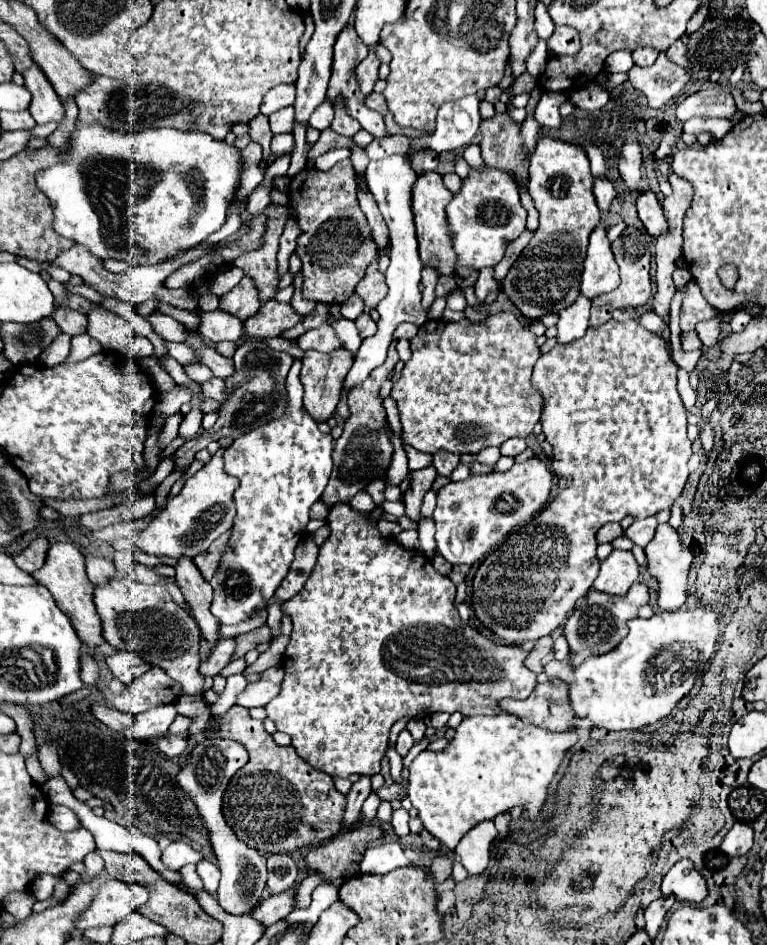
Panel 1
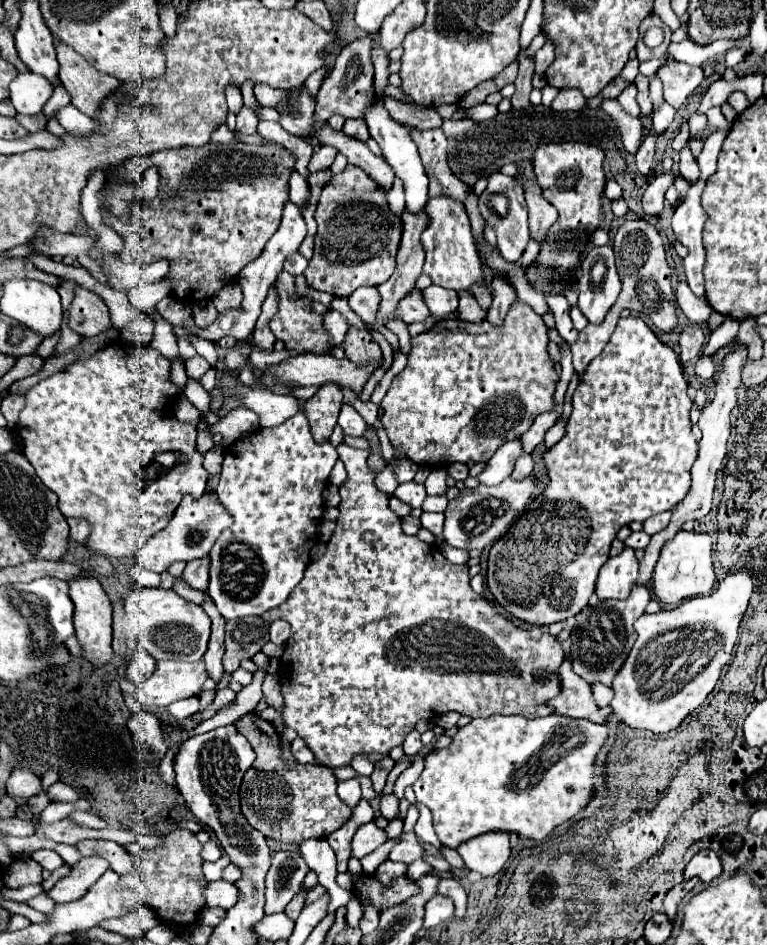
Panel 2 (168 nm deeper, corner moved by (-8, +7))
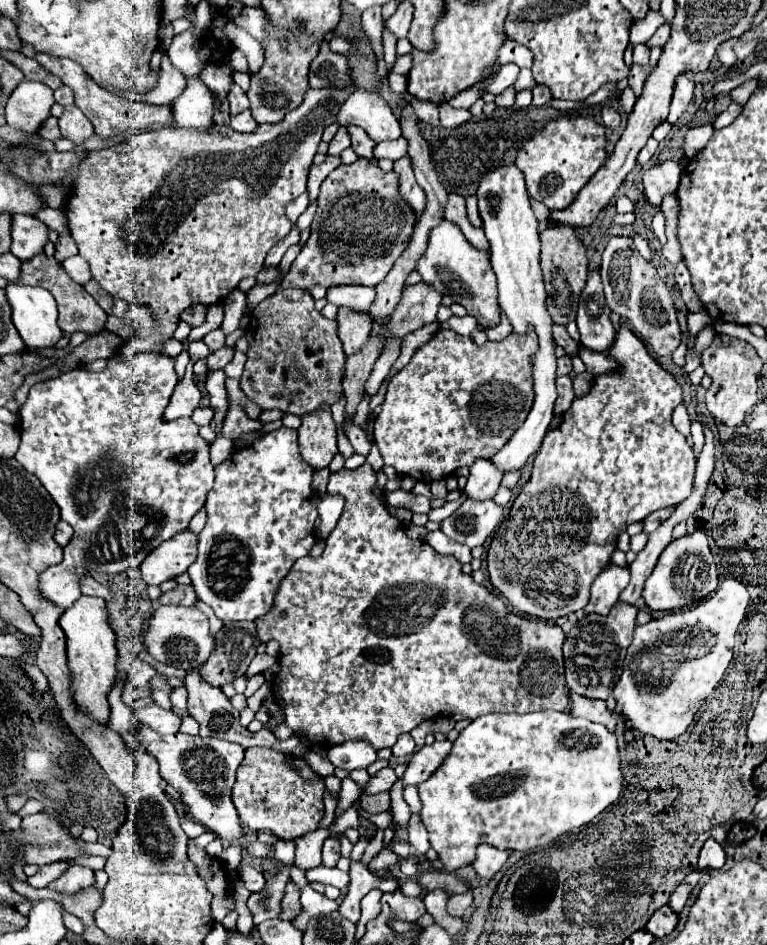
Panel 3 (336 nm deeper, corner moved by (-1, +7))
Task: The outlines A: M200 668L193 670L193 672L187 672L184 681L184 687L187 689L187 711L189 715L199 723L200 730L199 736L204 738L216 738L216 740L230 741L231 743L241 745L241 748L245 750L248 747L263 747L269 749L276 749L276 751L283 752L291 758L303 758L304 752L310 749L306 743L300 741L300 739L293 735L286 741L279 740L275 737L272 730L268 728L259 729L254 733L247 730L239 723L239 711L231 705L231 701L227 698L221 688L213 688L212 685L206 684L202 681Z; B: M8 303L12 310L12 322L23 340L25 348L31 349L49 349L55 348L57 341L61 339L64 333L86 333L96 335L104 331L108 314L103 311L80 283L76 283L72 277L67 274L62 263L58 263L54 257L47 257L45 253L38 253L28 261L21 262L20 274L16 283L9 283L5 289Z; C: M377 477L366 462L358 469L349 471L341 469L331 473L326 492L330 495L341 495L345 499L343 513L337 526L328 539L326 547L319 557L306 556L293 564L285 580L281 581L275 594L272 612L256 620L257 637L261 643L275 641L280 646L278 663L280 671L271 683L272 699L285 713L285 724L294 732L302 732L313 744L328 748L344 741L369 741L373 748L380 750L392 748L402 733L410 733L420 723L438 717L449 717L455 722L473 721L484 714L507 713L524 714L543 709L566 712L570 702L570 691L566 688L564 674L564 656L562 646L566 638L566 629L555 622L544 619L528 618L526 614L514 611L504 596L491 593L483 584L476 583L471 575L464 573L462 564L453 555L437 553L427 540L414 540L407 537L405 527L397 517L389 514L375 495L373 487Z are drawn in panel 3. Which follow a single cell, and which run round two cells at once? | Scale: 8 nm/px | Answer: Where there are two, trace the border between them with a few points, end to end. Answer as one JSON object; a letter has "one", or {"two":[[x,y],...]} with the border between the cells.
{"A":"one","B":{"two":[[15,283],[36,285],[44,288],[56,303],[57,324],[64,332]]},"C":"one"}

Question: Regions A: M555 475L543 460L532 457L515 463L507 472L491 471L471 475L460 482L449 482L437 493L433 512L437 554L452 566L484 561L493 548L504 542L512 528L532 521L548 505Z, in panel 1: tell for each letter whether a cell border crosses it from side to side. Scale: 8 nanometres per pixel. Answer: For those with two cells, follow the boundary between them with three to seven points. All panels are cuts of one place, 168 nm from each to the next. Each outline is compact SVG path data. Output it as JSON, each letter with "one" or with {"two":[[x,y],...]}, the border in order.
{"A":"one"}

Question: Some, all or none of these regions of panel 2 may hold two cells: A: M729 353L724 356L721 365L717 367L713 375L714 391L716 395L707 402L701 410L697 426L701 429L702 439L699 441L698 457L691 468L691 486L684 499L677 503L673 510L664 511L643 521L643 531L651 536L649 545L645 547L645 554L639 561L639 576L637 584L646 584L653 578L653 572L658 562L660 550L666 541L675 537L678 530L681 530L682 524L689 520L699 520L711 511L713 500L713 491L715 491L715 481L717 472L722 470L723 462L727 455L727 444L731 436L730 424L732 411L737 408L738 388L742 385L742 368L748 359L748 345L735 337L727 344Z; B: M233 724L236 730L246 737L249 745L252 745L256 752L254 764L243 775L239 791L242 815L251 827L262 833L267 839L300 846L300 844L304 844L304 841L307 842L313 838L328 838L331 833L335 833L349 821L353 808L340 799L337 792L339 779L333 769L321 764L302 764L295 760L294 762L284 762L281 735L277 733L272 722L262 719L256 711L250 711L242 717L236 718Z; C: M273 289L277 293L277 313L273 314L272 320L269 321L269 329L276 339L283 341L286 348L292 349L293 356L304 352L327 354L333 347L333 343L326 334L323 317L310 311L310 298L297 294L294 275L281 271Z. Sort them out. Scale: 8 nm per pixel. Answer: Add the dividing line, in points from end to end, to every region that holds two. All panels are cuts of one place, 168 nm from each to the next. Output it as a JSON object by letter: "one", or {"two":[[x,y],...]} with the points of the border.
{"A":{"two":[[672,511],[667,525],[650,535]]},"B":"one","C":"one"}

